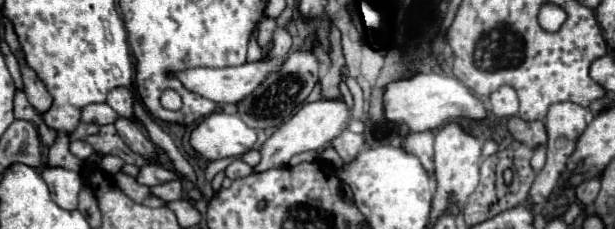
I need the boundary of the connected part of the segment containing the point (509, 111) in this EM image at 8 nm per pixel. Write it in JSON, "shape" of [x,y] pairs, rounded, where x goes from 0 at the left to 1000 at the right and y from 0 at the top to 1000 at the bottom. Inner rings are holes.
{"shape":[[[813,380],[797,424],[797,485],[807,511],[836,511],[842,493],[842,415],[833,380]]]}

